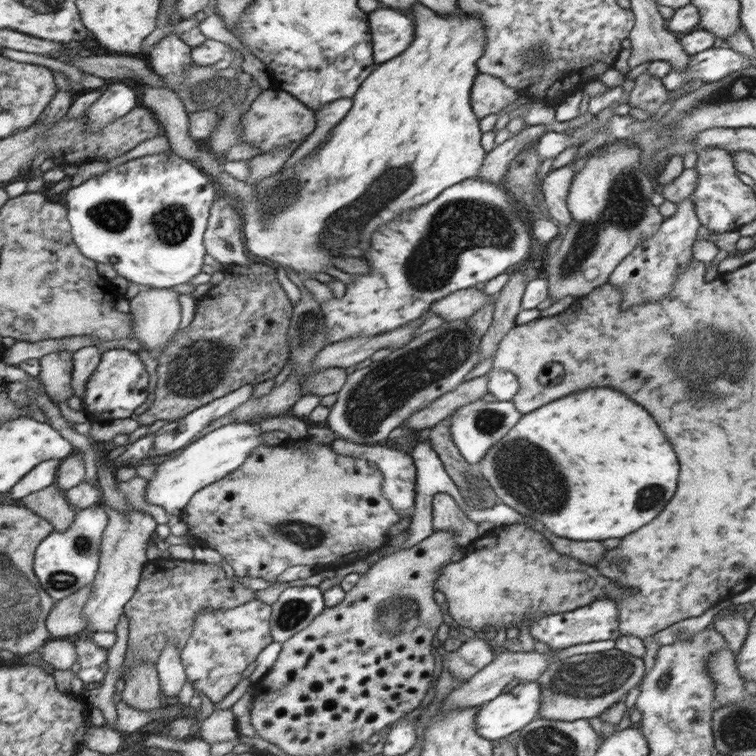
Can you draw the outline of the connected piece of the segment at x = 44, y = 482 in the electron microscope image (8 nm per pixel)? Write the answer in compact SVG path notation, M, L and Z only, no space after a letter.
M45 460L11 490L10 497L15 501L21 500L56 484L61 464L62 460Z

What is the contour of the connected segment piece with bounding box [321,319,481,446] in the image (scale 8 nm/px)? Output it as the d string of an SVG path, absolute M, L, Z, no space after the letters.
M465 319L444 320L439 327L427 330L393 349L385 358L371 361L368 366L346 374L345 382L336 393L337 400L321 426L327 426L335 438L350 444L378 445L407 417L459 386L461 378L481 356L480 337L471 332Z

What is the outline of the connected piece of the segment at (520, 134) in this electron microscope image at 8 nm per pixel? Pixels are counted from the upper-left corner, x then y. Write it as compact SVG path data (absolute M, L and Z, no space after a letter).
M535 124L525 126L523 129L518 130L517 133L511 134L503 143L487 153L487 158L483 160L482 170L479 170L479 174L475 175L474 178L498 183L517 151L521 147L531 144L533 139L541 138L541 135L545 132L547 132L547 126Z

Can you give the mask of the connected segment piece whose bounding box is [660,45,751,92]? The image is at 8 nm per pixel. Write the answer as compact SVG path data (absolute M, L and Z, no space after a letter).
M726 45L718 48L711 47L694 54L683 71L671 69L660 78L660 81L665 90L673 92L683 87L685 82L699 80L703 83L712 83L727 74L741 71L749 66L751 66L749 58L745 58L743 54L731 50Z

